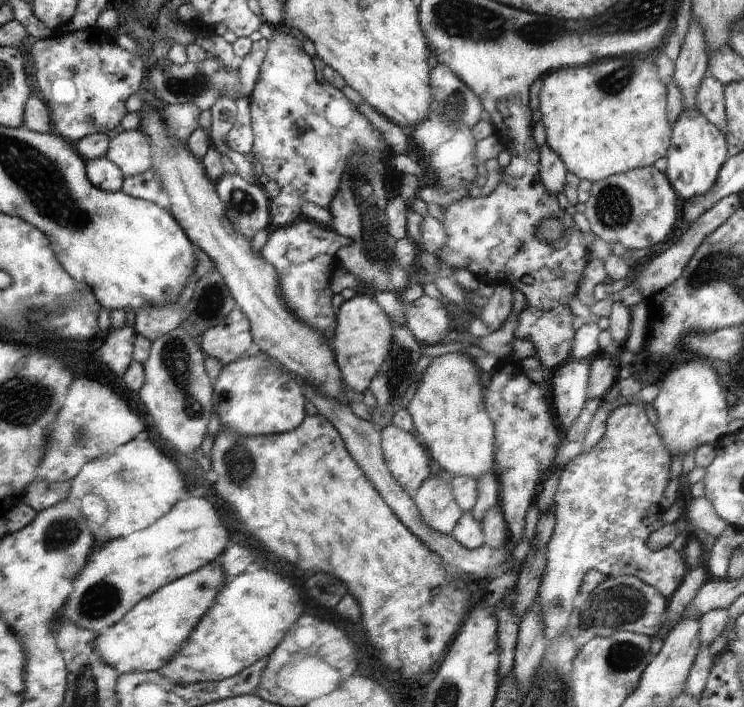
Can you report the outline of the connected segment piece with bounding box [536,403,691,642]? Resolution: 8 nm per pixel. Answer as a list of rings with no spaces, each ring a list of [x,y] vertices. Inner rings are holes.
[[[624,404],[618,406],[614,409],[609,416],[607,416],[606,420],[606,432],[599,440],[599,442],[592,447],[589,451],[581,452],[570,464],[566,464],[565,467],[562,468],[562,471],[559,476],[557,491],[554,498],[554,512],[552,513],[555,517],[555,530],[550,537],[550,541],[547,544],[546,548],[546,566],[544,569],[544,574],[542,575],[542,580],[540,581],[540,586],[538,589],[538,596],[536,602],[536,609],[538,610],[540,616],[542,616],[542,622],[544,625],[544,633],[548,638],[549,642],[560,636],[564,630],[566,630],[566,626],[572,621],[572,614],[574,611],[574,598],[577,594],[579,594],[579,588],[583,579],[583,575],[586,574],[589,570],[596,569],[598,572],[604,574],[604,576],[612,576],[614,574],[614,562],[618,560],[618,562],[628,562],[628,564],[632,564],[632,568],[634,568],[633,574],[636,574],[642,582],[653,586],[664,596],[664,598],[668,599],[669,597],[676,592],[676,589],[682,584],[684,577],[686,576],[687,569],[691,563],[688,558],[679,551],[675,550],[671,546],[666,546],[664,548],[658,548],[652,550],[650,546],[630,546],[630,544],[644,544],[644,542],[630,542],[630,540],[646,540],[648,538],[648,530],[658,530],[663,527],[662,524],[662,514],[665,512],[667,508],[662,505],[662,498],[664,489],[666,488],[670,478],[670,464],[672,460],[672,452],[664,446],[664,442],[662,442],[661,436],[658,436],[657,429],[655,425],[653,425],[648,416],[646,415],[646,410],[644,408],[640,408],[640,406],[636,406],[636,404]]]

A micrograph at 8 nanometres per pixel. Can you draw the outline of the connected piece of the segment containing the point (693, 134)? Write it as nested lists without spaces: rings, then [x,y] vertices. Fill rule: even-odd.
[[[686,108],[671,128],[670,146],[664,173],[670,186],[682,200],[694,200],[712,190],[728,157],[727,142],[722,130],[710,124],[696,108]]]

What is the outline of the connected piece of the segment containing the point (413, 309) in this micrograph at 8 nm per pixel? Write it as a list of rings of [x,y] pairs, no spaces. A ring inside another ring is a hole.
[[[422,295],[406,308],[405,320],[419,342],[434,345],[442,342],[448,332],[446,302]]]

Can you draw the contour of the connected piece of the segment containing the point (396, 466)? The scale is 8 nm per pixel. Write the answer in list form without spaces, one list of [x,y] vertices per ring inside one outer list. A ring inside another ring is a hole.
[[[384,424],[381,430],[383,458],[394,480],[404,491],[416,490],[431,476],[430,454],[415,433]]]

